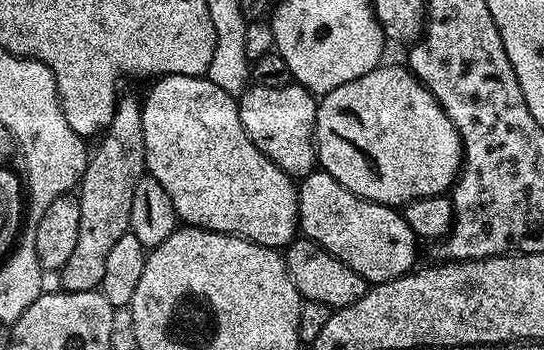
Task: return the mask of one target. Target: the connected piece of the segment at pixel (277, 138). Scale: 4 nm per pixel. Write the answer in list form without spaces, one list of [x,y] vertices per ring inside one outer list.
[[[292,84],[281,88],[264,88],[264,86],[252,85],[238,95],[239,115],[241,124],[257,144],[257,148],[277,168],[281,168],[296,180],[302,180],[317,166],[315,152],[315,107],[316,95],[305,87]]]

